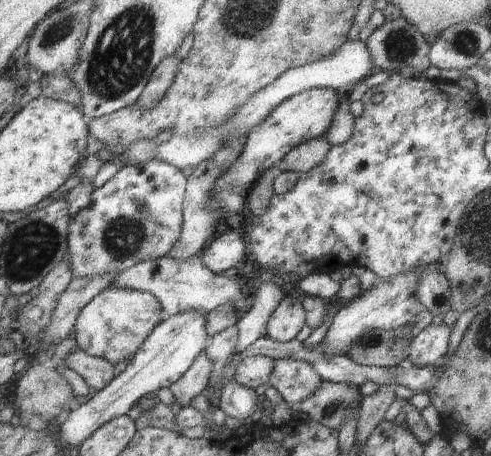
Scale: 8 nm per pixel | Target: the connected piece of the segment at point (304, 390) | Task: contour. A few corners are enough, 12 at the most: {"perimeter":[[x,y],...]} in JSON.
{"perimeter":[[274,360],[273,386],[289,404],[324,381],[304,360]]}

